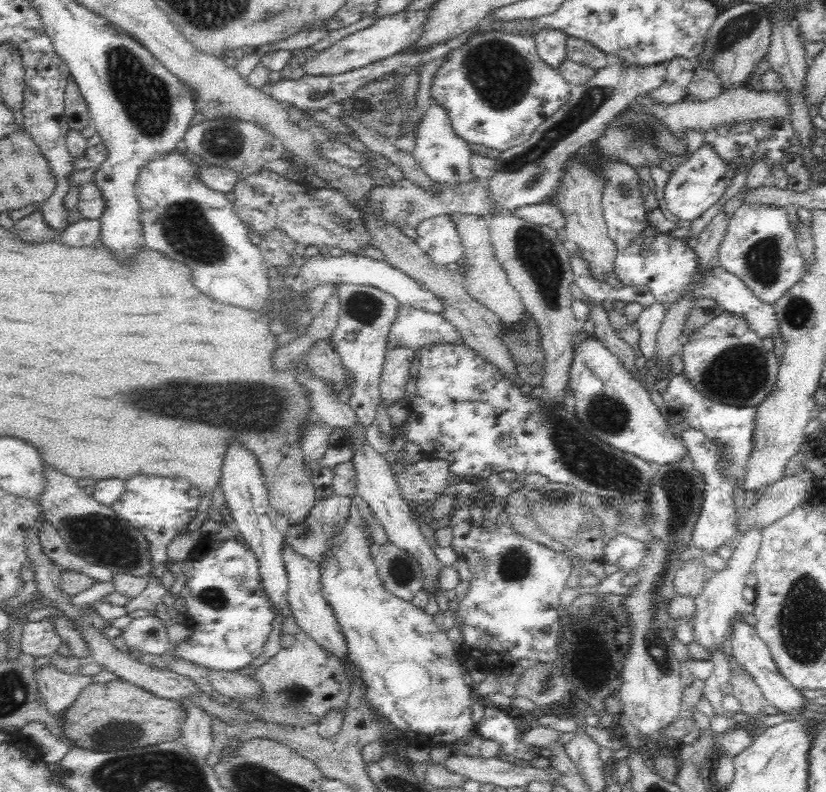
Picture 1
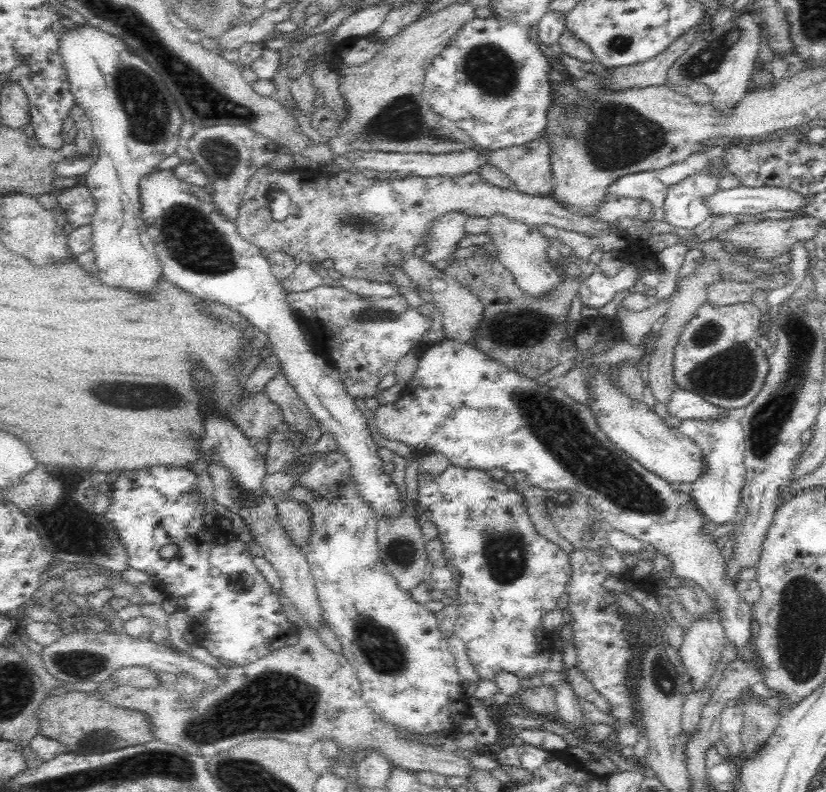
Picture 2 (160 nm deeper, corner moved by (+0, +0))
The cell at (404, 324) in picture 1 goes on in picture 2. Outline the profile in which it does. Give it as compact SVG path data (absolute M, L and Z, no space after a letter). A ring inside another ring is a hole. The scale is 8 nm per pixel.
M321 285L306 291L287 292L285 299L305 327L305 332L311 334L310 346L314 352L338 369L344 388L354 399L372 398L378 392L382 378L396 370L398 360L421 340L430 326L430 320L418 313L417 309L412 309L400 294L387 298L367 297L351 293L343 286Z

